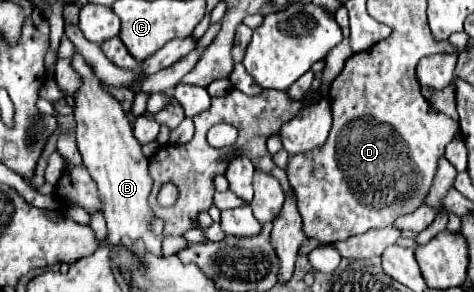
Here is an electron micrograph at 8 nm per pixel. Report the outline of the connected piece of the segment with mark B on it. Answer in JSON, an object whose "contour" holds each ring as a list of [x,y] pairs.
{"contour":[[[79,51],[73,53],[71,57],[71,67],[75,69],[75,73],[81,77],[81,87],[75,91],[75,107],[73,107],[73,115],[75,115],[75,137],[77,137],[77,147],[79,153],[83,157],[85,167],[89,169],[91,177],[95,179],[95,183],[99,185],[99,193],[101,199],[105,201],[103,205],[103,215],[107,221],[107,235],[109,235],[109,243],[111,245],[121,245],[121,239],[129,237],[129,239],[139,239],[145,243],[145,253],[161,257],[163,249],[161,249],[161,237],[153,233],[151,223],[155,219],[155,213],[151,211],[147,199],[153,187],[153,179],[149,177],[149,159],[143,155],[141,151],[141,143],[135,139],[133,135],[133,127],[121,107],[121,103],[105,89],[105,85],[101,81],[97,81],[99,77],[95,75],[93,67],[89,67],[89,63],[85,63],[85,59],[81,57]]]}

